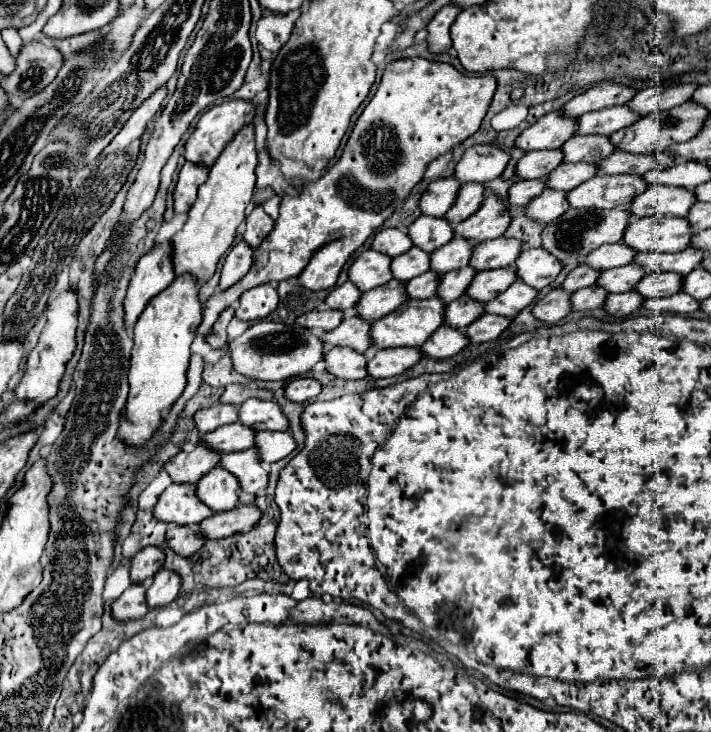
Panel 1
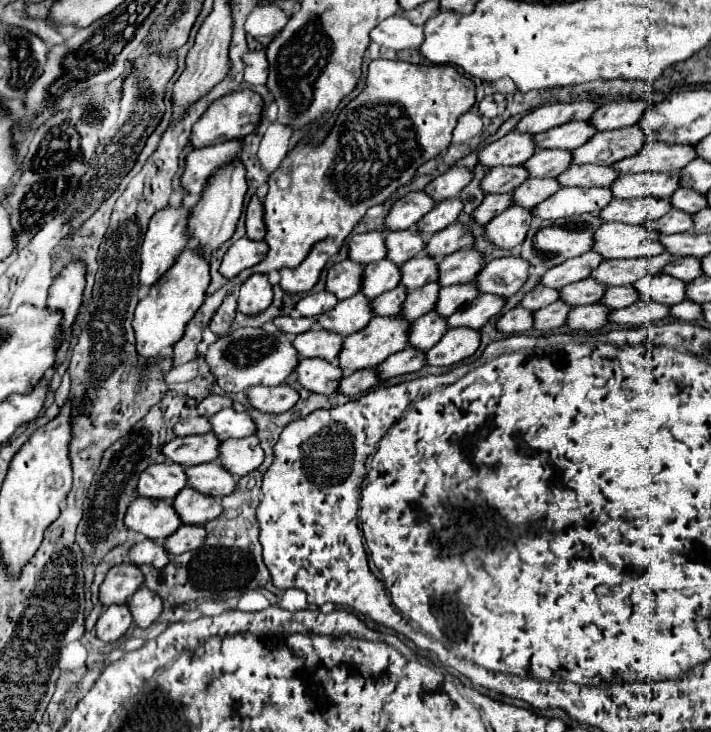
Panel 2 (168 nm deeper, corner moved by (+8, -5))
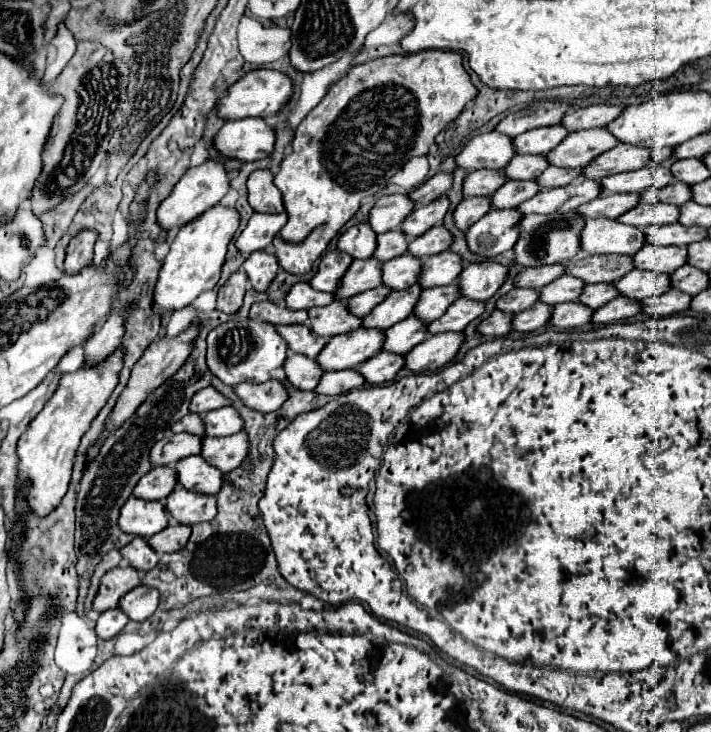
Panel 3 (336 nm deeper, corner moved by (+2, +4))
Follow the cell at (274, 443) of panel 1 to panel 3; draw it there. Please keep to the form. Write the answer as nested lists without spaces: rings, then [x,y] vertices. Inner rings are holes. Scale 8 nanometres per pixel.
[[[244,430],[232,436],[220,436],[220,438],[206,436],[202,442],[204,442],[202,444],[204,460],[222,472],[232,472],[250,454],[250,438]]]

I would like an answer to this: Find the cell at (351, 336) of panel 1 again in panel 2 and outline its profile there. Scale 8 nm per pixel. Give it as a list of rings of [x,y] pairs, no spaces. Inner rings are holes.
[[[312,329],[312,331],[300,333],[292,341],[292,345],[296,347],[296,351],[302,359],[318,357],[318,359],[336,363],[336,357],[338,357],[340,347],[342,347],[342,339],[336,333],[330,333],[324,329]]]

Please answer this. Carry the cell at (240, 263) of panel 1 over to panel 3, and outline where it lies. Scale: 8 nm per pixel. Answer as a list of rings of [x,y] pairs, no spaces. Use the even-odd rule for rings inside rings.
[[[254,212],[250,222],[236,240],[238,252],[242,256],[250,256],[252,252],[264,250],[268,244],[272,244],[274,236],[282,230],[284,224],[286,224],[286,212],[282,212],[282,216],[264,216]]]

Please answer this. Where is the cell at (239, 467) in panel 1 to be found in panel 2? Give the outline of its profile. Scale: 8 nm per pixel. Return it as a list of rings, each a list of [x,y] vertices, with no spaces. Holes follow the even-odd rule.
[[[220,461],[186,467],[184,471],[188,477],[188,487],[192,487],[202,495],[210,495],[218,499],[230,495],[236,487],[236,479],[220,465]]]

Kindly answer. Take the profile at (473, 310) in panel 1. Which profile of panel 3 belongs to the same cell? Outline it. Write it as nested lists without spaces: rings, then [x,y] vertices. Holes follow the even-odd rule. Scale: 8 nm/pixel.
[[[410,314],[406,320],[394,324],[386,330],[384,350],[394,354],[406,354],[428,336],[428,324],[420,320],[416,314]]]

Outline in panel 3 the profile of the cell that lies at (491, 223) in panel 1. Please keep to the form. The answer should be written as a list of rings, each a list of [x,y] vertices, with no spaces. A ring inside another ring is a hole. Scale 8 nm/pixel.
[[[440,224],[440,226],[430,228],[430,230],[424,232],[422,236],[414,238],[414,240],[410,242],[408,252],[424,260],[424,258],[428,258],[428,256],[434,256],[434,254],[438,254],[438,252],[448,250],[450,244],[452,244],[452,234],[450,234],[448,228],[444,228],[444,226]]]

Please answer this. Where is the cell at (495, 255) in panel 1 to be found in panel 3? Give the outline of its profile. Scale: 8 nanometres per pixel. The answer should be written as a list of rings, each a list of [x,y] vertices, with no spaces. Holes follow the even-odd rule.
[[[446,250],[446,252],[440,252],[440,254],[424,260],[420,284],[424,288],[448,286],[448,284],[454,284],[458,280],[458,274],[462,270],[464,270],[462,256],[452,252],[452,250]]]

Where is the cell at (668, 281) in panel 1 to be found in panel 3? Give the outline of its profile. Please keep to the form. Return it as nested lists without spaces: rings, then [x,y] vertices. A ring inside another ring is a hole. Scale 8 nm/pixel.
[[[586,284],[580,302],[590,306],[590,308],[602,308],[604,304],[608,304],[610,300],[614,300],[616,296],[620,296],[618,288],[614,284]]]

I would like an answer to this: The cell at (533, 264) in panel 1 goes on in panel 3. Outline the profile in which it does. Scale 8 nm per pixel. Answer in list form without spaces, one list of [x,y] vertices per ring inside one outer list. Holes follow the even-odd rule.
[[[476,262],[462,270],[458,286],[462,296],[472,296],[472,300],[488,300],[508,278],[508,268],[500,262]]]

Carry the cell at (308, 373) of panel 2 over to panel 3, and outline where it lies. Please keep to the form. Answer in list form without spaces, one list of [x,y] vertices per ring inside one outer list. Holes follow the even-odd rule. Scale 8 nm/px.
[[[290,354],[284,362],[284,370],[286,378],[300,390],[314,390],[324,376],[324,368],[316,360],[302,354]]]

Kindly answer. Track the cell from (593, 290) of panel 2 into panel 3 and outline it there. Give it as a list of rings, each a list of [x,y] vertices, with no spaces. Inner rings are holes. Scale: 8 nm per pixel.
[[[560,276],[558,280],[550,282],[546,288],[540,290],[540,300],[554,306],[560,302],[576,302],[582,294],[582,288],[586,284],[574,276]]]

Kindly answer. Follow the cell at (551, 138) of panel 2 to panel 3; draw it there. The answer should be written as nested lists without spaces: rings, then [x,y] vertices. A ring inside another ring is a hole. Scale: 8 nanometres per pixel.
[[[544,126],[524,132],[522,136],[514,138],[516,152],[518,154],[548,154],[552,148],[556,148],[570,132],[562,126]]]

